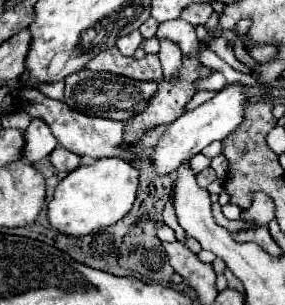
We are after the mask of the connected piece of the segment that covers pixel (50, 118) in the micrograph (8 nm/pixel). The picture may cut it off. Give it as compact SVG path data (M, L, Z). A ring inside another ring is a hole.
M20 88L16 104L20 106L22 112L26 112L30 118L40 118L48 124L52 130L54 138L60 142L62 148L82 156L82 158L106 158L106 156L116 156L122 160L134 160L132 148L122 148L122 132L124 132L124 122L114 122L106 118L94 118L86 116L80 112L74 112L66 106L62 100L52 100L46 94L42 94L38 88Z

